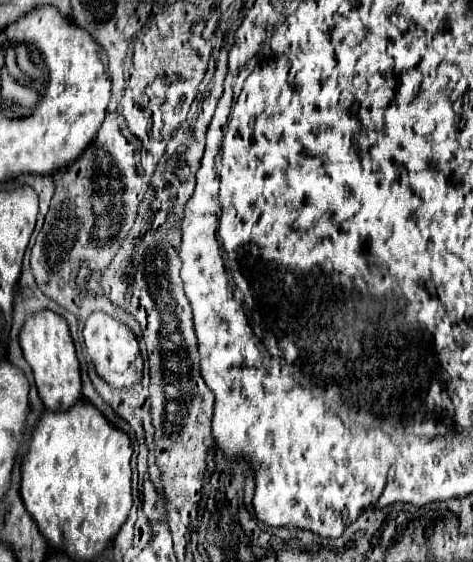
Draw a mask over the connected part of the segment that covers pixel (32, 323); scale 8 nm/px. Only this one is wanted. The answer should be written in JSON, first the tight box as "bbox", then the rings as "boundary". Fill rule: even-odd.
{"bbox":[19,310,81,410],"boundary":[[[51,310],[37,312],[35,316],[27,318],[19,340],[21,340],[23,356],[33,368],[37,392],[45,408],[47,410],[69,410],[69,406],[73,406],[73,402],[81,398],[81,366],[75,354],[75,344],[69,334],[67,322]]]}

